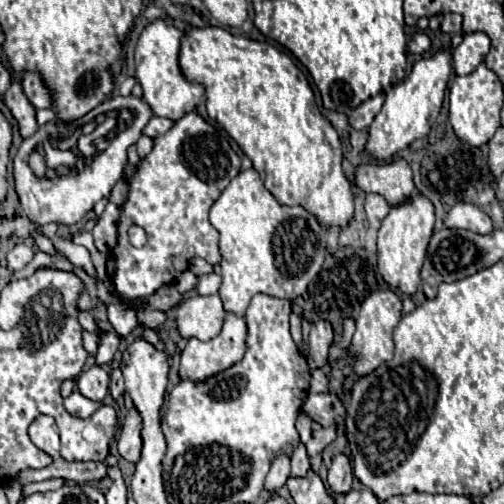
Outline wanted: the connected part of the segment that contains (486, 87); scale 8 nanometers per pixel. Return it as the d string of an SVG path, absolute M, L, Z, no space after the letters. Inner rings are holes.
M481 63L471 75L455 77L449 87L449 121L453 125L455 135L475 147L481 147L489 143L489 139L495 135L495 131L501 125L501 107L503 107L503 83L497 79L493 71Z

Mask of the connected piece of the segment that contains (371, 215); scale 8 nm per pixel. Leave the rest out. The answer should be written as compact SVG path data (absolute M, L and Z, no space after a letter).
M367 193L365 197L365 211L367 211L367 219L369 219L369 225L371 229L379 229L383 217L389 213L389 203L377 195L377 193Z

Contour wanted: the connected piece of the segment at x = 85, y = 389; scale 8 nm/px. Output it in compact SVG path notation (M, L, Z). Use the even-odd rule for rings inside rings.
M91 365L77 377L77 387L81 395L85 395L91 401L103 401L107 395L107 385L109 373L99 365Z

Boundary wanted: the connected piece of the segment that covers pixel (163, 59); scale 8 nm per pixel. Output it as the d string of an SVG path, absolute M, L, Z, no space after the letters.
M159 17L143 29L135 47L135 65L137 65L135 79L143 87L143 99L149 103L155 115L169 117L173 121L193 111L199 105L201 97L205 95L203 85L187 81L179 67L179 47L181 47L183 35L185 35L185 29L179 29L177 25L169 23L169 17Z

